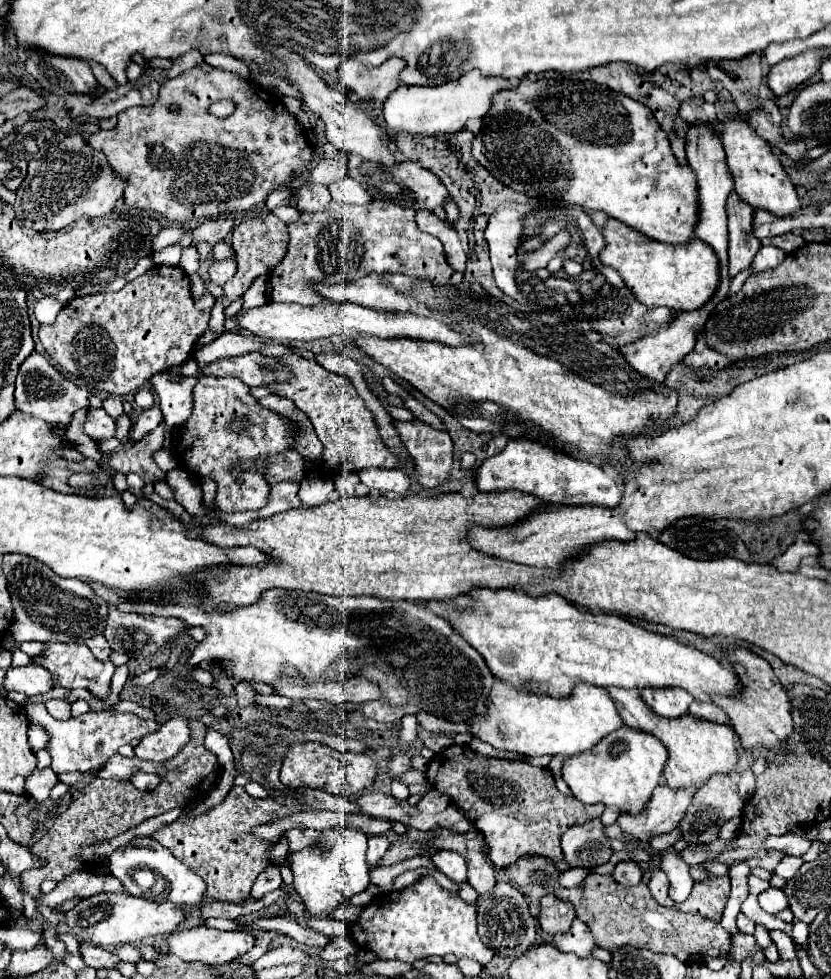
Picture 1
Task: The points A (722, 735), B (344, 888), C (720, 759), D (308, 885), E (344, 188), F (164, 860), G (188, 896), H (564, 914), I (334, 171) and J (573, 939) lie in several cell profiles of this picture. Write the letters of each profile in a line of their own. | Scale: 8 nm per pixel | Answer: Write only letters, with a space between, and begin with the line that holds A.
A C
B D
E
F G
H
I
J

